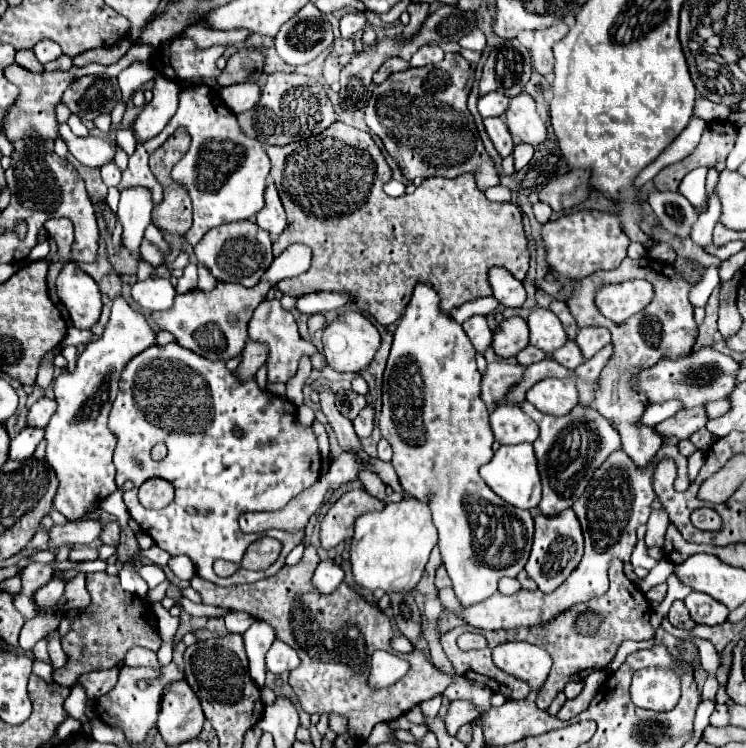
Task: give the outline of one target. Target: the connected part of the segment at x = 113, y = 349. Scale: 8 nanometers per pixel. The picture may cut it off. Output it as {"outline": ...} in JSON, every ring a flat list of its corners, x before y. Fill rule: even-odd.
{"outline":[[116,296,104,334,86,344,76,360,76,372,64,372,54,380,58,410,46,426,46,460,58,476,54,510,62,512,68,520,84,518,86,510,94,510,98,502,116,490,112,464,116,436,108,430,106,420,118,392,122,366,138,352,152,346,154,336,156,332,150,328,148,320,132,310,124,298]]}

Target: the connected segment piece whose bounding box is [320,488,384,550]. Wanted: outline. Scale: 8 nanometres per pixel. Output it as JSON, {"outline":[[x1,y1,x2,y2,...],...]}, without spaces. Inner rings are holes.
{"outline":[[366,488,344,492,332,508,326,512,320,526,320,542,322,548,330,550,340,542,346,542,354,534,354,522,358,516,366,512,378,512,384,508,384,502,376,496,368,494]]}

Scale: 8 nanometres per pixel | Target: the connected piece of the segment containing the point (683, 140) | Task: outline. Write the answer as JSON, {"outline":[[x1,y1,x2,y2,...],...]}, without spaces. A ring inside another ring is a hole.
{"outline":[[692,116,690,124,684,128,684,132,668,146,668,150,660,156,660,162,662,166,668,166,668,164,674,164,674,162,680,162,684,160,700,142,700,136,706,128,706,120,702,120,700,116]]}

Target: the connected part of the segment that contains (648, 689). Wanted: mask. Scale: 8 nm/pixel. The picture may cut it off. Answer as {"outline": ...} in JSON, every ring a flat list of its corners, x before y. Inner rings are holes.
{"outline":[[644,668,632,678,632,686,646,694,632,694,632,702,640,708,656,712,672,710,680,698,680,680,666,668]]}

